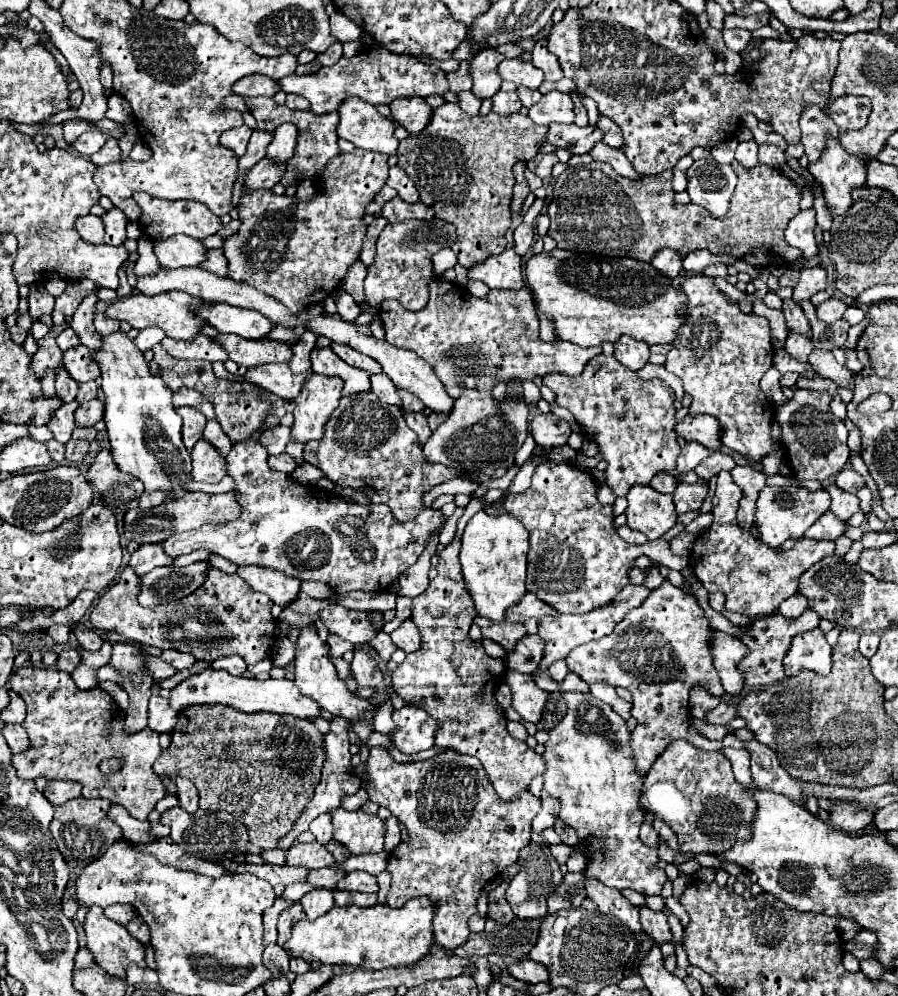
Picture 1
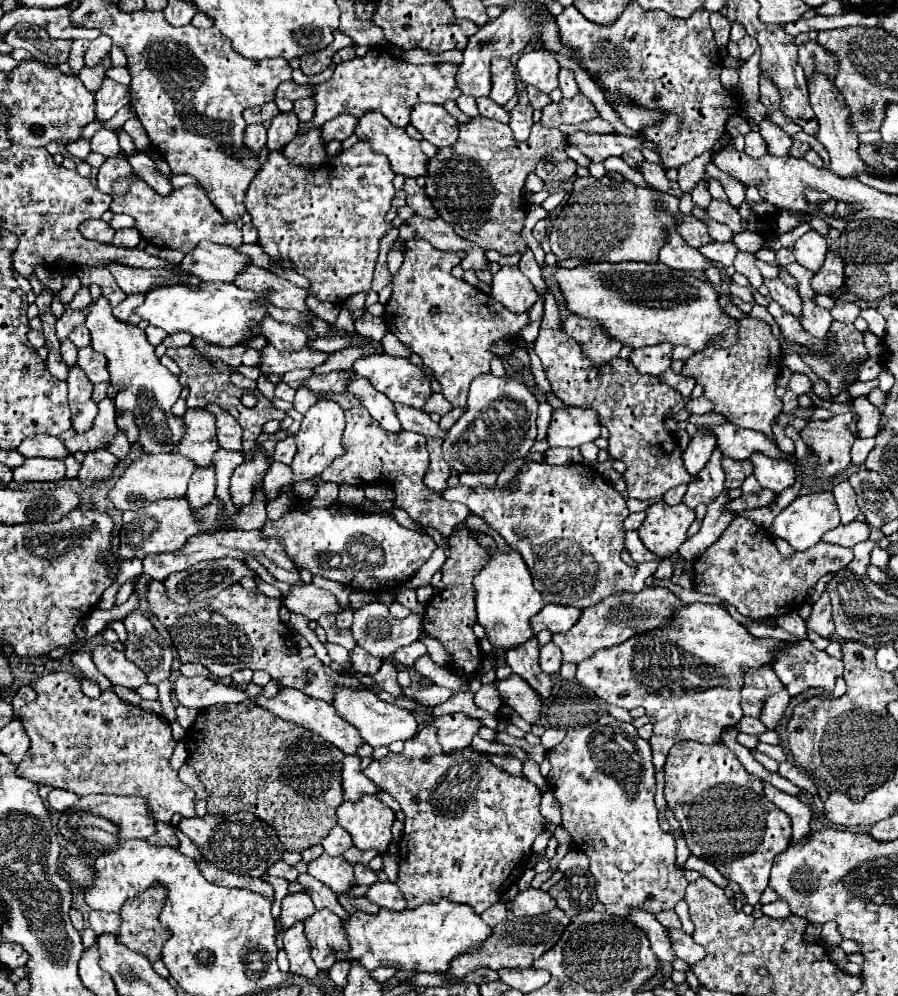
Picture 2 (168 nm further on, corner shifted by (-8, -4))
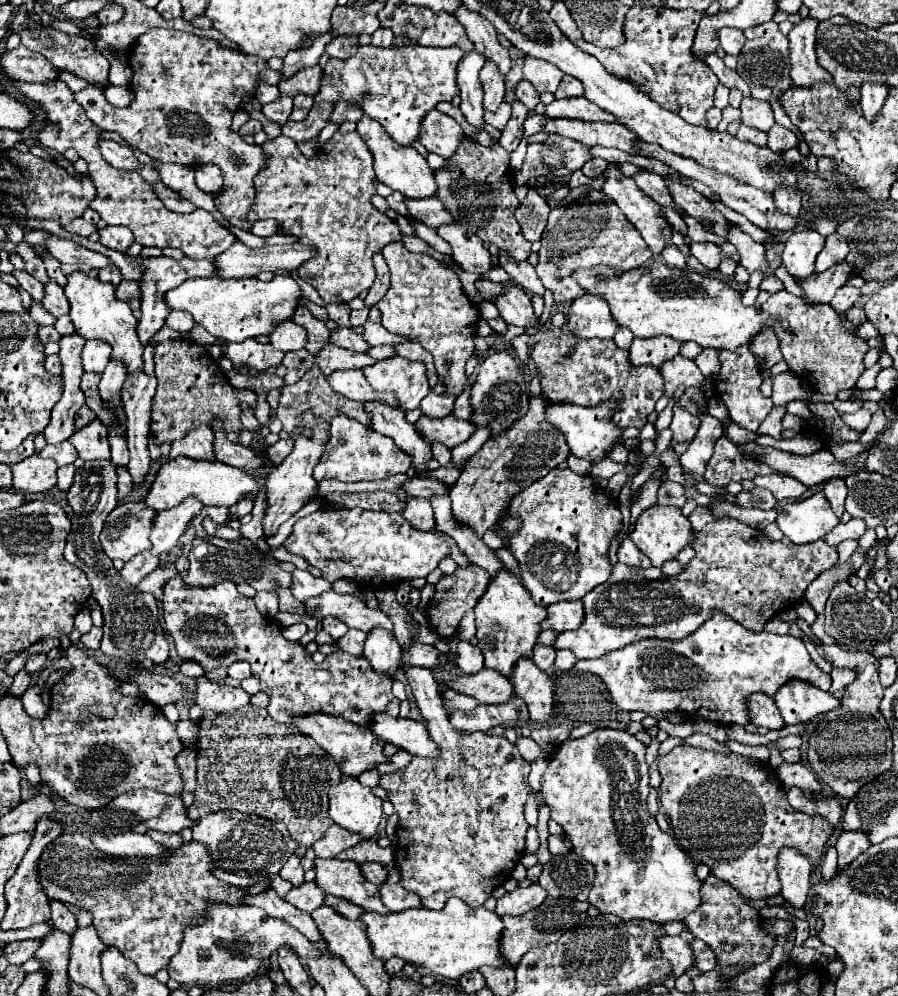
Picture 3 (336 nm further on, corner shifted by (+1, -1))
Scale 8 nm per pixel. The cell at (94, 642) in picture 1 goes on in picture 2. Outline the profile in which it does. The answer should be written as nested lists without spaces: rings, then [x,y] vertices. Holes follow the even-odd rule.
[[[103,644],[103,646],[97,646],[91,656],[93,656],[97,670],[103,676],[107,676],[113,684],[127,686],[133,690],[147,684],[143,670],[137,668],[133,662],[129,662],[121,650],[115,650],[113,646]]]

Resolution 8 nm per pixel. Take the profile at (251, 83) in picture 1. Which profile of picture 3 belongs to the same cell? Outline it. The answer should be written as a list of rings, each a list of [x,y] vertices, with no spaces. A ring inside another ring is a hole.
[[[320,65],[308,67],[308,69],[298,71],[290,79],[282,79],[278,83],[278,89],[280,89],[282,95],[288,95],[288,97],[294,97],[298,93],[304,93],[304,95],[312,95],[314,97],[316,91],[318,91],[318,87],[320,87],[320,75],[322,75]]]

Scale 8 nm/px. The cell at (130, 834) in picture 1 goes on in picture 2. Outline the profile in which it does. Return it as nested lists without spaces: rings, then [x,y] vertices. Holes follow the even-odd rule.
[[[157,822],[157,832],[149,838],[151,844],[161,844],[161,846],[173,846],[177,848],[179,846],[179,838],[175,836],[175,830],[171,824],[163,824],[163,822]]]

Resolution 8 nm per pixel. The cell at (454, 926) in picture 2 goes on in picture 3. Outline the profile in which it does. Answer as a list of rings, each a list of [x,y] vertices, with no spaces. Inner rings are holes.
[[[452,897],[446,901],[444,909],[440,911],[430,911],[424,907],[414,907],[414,909],[406,909],[400,913],[362,913],[360,921],[366,923],[366,935],[368,941],[372,943],[372,953],[378,959],[390,959],[390,957],[400,957],[406,963],[412,963],[414,967],[422,967],[426,969],[430,975],[438,977],[438,979],[458,979],[460,975],[468,973],[468,971],[476,971],[482,965],[490,965],[490,967],[504,967],[508,963],[504,963],[500,959],[498,953],[498,937],[502,931],[502,921],[494,911],[486,911],[484,907],[480,909],[470,909],[464,901]]]

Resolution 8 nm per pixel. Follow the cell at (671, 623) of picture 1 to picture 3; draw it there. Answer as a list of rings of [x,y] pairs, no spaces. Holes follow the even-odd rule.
[[[714,611],[708,621],[704,621],[694,633],[684,639],[646,639],[644,643],[630,643],[618,651],[602,655],[598,659],[578,661],[574,665],[578,671],[592,673],[602,679],[606,685],[612,703],[622,711],[644,711],[654,719],[662,721],[668,713],[682,713],[690,719],[706,719],[718,725],[746,725],[750,719],[744,711],[744,699],[752,691],[764,691],[774,695],[778,687],[790,679],[802,679],[816,683],[824,691],[832,685],[830,675],[826,675],[808,655],[802,639],[792,635],[774,635],[768,631],[754,633],[744,629],[738,621],[730,619],[730,615],[722,611]]]

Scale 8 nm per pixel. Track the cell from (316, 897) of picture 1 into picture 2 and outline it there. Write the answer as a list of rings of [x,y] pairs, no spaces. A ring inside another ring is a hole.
[[[319,910],[307,918],[305,936],[309,938],[311,958],[323,972],[331,970],[339,958],[333,958],[333,950],[345,950],[345,936],[341,934],[341,920],[329,912]]]

